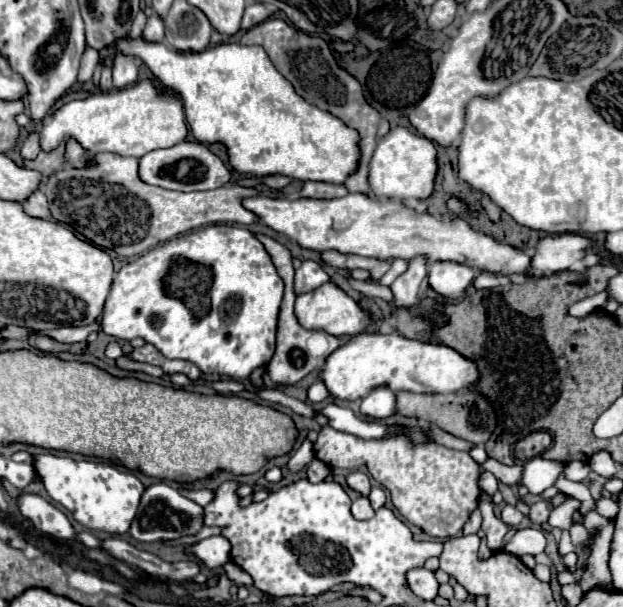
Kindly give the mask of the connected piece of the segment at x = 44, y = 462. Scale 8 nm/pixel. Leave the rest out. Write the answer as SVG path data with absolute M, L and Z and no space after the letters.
M35 455L35 471L45 483L51 499L71 511L73 519L89 529L121 535L129 531L129 525L137 513L143 483L133 473L123 473L105 461L75 461L71 457Z

